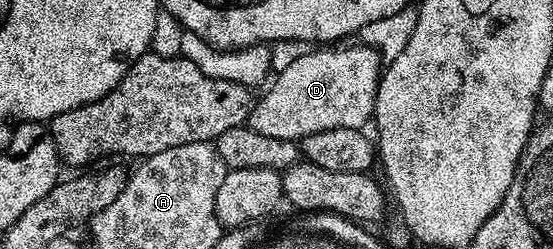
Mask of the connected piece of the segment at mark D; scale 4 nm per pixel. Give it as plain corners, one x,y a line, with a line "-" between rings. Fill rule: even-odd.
350,44
307,49
288,68
277,71
266,94
255,101
248,125
260,136
276,136
289,142
312,136
312,132
328,132
328,128
363,129
374,112
384,62
371,46
346,45

